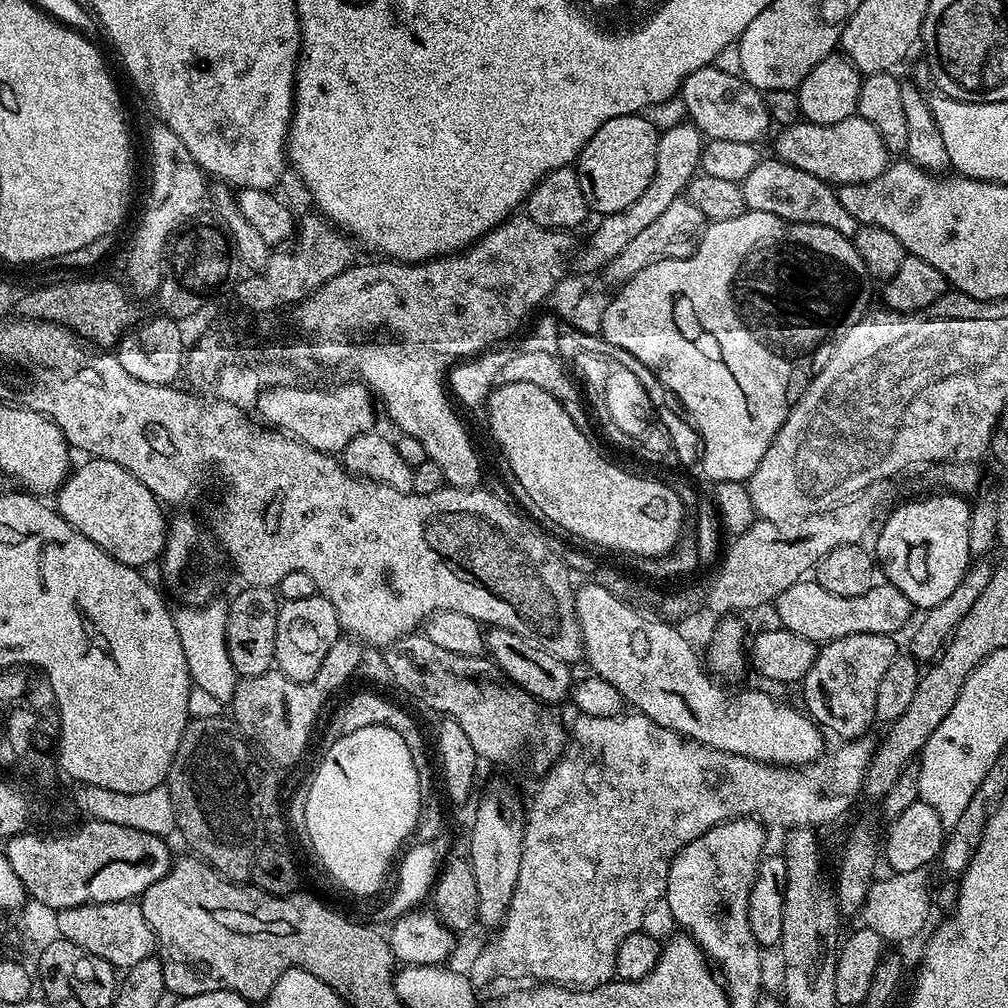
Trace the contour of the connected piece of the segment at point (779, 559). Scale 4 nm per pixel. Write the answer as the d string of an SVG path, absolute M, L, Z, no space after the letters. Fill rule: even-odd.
M879 480L866 486L866 490L862 490L852 499L843 500L841 504L835 504L833 508L827 508L818 514L810 514L801 520L791 520L783 524L757 519L756 523L750 526L750 530L746 530L746 534L735 537L731 541L732 545L729 546L728 553L725 554L724 561L720 564L720 573L717 574L712 588L710 584L707 589L707 611L724 612L720 614L744 614L740 612L760 608L763 604L771 605L776 597L782 594L782 590L805 579L815 569L819 560L826 554L830 554L830 550L838 550L838 546L847 544L859 544L865 539L863 536L868 531L869 533L873 531L877 523L876 511L887 502L888 495L892 492L890 485L888 480Z

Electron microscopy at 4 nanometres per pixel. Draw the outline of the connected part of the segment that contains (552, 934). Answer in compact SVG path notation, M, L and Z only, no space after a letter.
M621 714L614 718L590 718L577 715L576 721L570 724L570 739L567 741L563 756L555 765L548 769L540 789L536 792L532 804L527 805L526 819L524 822L524 849L522 850L522 866L518 866L518 886L514 886L514 898L510 898L508 913L502 927L495 933L496 941L488 944L476 956L472 964L470 976L473 981L492 980L495 976L509 976L512 980L520 980L529 976L529 981L543 982L545 984L563 984L577 988L597 988L599 984L607 984L616 976L616 955L618 946L630 938L630 934L641 931L642 918L654 902L664 899L664 891L668 885L668 871L681 850L694 838L706 834L715 824L724 824L727 820L734 820L737 816L751 816L761 824L772 828L811 828L816 824L828 824L839 816L844 816L852 808L856 795L861 795L864 786L864 775L872 761L874 744L868 738L857 738L841 743L841 748L831 756L825 755L823 759L816 760L813 764L805 764L799 768L781 768L771 764L762 764L738 754L730 754L722 750L714 750L710 746L700 744L697 740L685 740L674 730L666 730L666 726L658 726L649 716L639 714Z

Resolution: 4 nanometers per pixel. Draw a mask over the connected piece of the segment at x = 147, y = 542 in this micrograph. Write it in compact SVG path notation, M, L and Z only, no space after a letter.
M88 458L80 469L73 471L54 496L54 507L67 524L78 530L103 552L113 556L119 564L137 570L143 564L161 559L168 542L169 521L164 521L165 509L161 501L134 474L130 474L118 462Z

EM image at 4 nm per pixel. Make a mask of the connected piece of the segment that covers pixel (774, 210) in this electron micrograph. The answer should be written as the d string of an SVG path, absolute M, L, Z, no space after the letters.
M762 158L758 162L758 166L754 166L754 170L750 170L750 174L746 174L746 178L741 180L739 185L747 211L774 214L778 218L789 220L792 224L817 224L818 226L826 226L843 236L849 238L855 237L858 227L856 219L854 218L854 214L849 214L843 208L842 202L838 202L836 188L822 178L814 178L814 174L806 174L806 170L798 170L798 166L790 166L786 162L775 158L769 158L769 160L768 158Z

